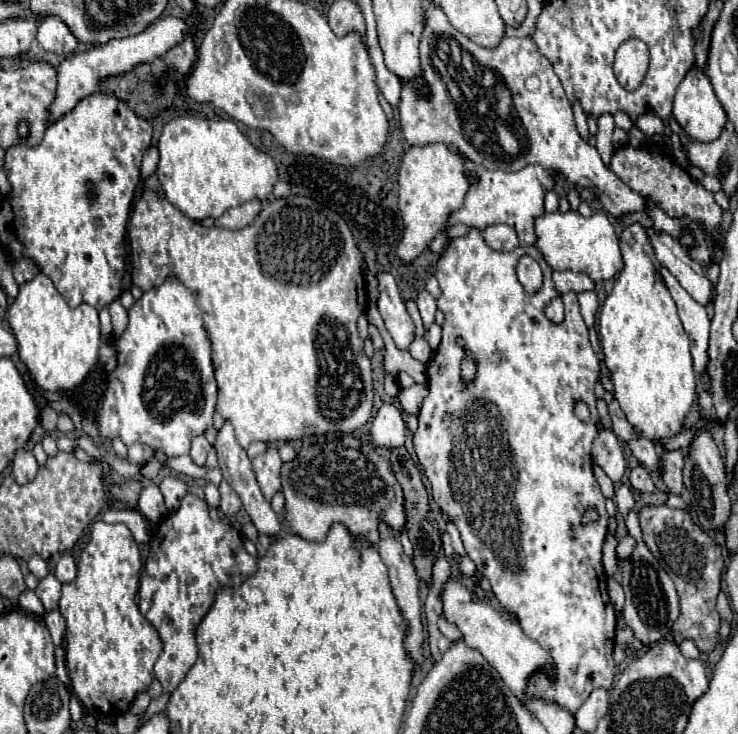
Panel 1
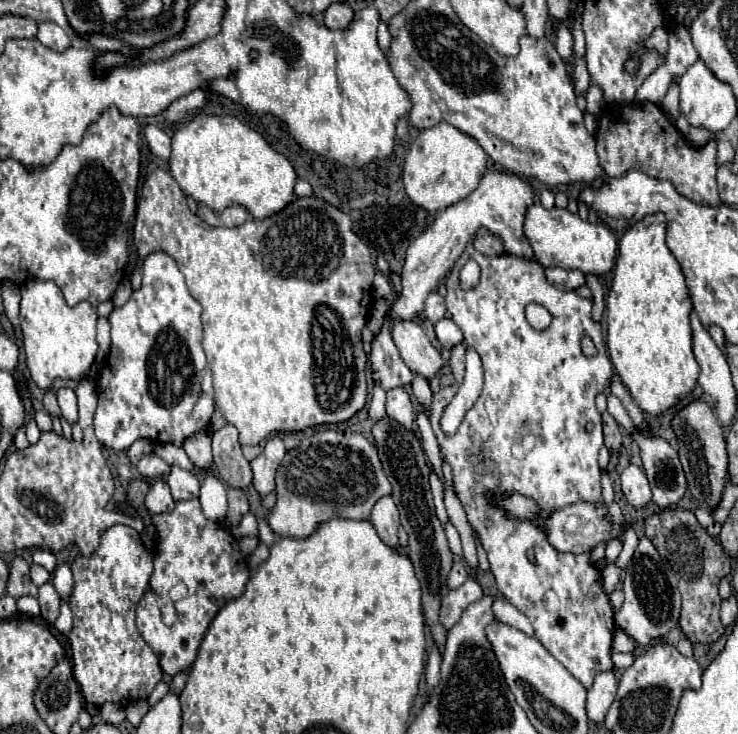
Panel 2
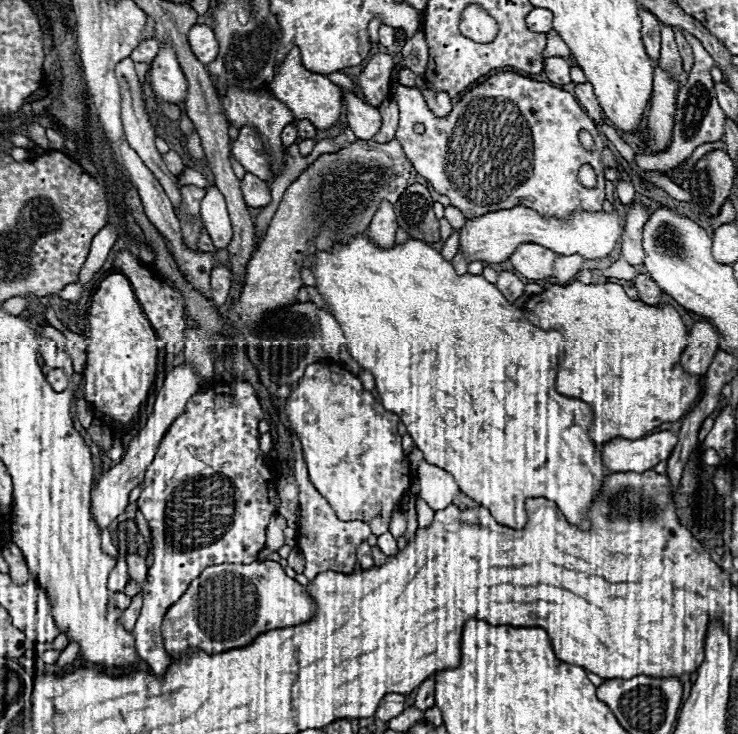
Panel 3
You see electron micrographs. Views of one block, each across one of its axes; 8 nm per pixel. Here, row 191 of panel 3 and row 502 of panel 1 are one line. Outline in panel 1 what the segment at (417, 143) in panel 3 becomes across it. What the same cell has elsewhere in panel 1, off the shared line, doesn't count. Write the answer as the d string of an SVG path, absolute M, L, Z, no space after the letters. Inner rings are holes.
M470 228L470 232L462 238L454 238L446 252L440 256L438 264L436 264L436 280L440 284L440 298L438 298L438 310L444 312L444 326L442 326L442 342L438 346L438 350L434 352L432 360L426 364L426 376L428 376L428 396L422 402L420 414L418 414L418 430L414 432L414 452L418 456L420 466L424 468L424 474L430 482L432 488L432 498L434 502L440 506L442 514L446 516L446 520L454 522L454 526L458 528L466 554L470 560L474 560L478 572L482 576L488 578L494 596L498 598L498 602L504 606L506 612L516 614L516 620L520 624L520 628L524 630L524 634L528 638L532 638L534 642L538 642L542 648L546 648L548 656L552 658L552 666L554 670L536 670L530 678L528 678L528 686L524 690L526 698L544 698L546 702L552 702L564 710L568 710L570 714L576 714L576 710L582 706L582 702L588 698L588 694L596 688L610 688L612 680L614 680L614 662L612 662L612 648L614 648L614 626L616 626L616 612L614 606L608 598L606 592L606 574L604 574L604 566L602 566L602 544L604 538L608 534L608 514L604 508L604 496L598 488L598 482L592 474L592 460L590 460L590 446L592 440L596 438L598 426L600 426L600 418L596 412L596 396L594 396L594 384L598 382L598 372L600 372L600 362L590 346L588 340L588 328L580 316L580 308L578 308L578 300L574 292L568 294L560 294L554 286L552 286L552 268L546 264L542 252L536 246L520 246L512 252L496 252L492 250L486 242L484 242L484 234L478 228ZM520 256L532 256L534 260L538 260L538 264L542 266L544 272L544 286L540 288L540 292L528 296L524 294L518 278L516 278L516 262ZM552 298L562 298L564 302L564 322L554 326L548 322L548 318L544 316L544 306L552 300ZM456 338L464 340L464 348L458 346ZM466 352L470 352L472 360L476 362L476 374L474 380L470 384L464 384L462 380L462 358L466 356ZM576 400L584 400L590 408L590 422L582 422L576 418L574 414L574 402ZM594 506L598 508L598 522L582 526L580 518L582 512Z

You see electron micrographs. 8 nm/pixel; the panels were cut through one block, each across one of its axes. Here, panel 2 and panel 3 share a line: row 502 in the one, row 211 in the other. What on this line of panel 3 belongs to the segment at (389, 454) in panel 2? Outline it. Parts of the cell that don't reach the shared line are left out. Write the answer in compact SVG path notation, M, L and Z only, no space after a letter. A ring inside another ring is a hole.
M412 184L404 190L400 200L394 204L398 226L402 226L412 238L424 242L440 242L440 224L432 210L434 200L428 188L422 184Z

